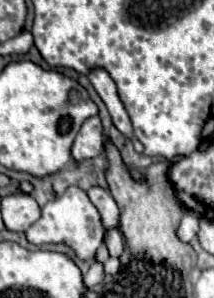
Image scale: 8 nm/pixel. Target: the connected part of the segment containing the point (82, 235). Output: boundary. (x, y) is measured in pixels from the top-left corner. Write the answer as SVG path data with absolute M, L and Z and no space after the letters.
M69 187L63 195L55 197L53 201L49 201L43 211L41 211L41 219L35 221L27 231L27 241L33 245L45 245L45 243L65 243L67 247L71 247L75 251L75 255L81 261L91 261L95 251L99 249L99 245L103 243L103 223L101 223L101 215L95 209L95 205L89 201L87 193L79 187Z

